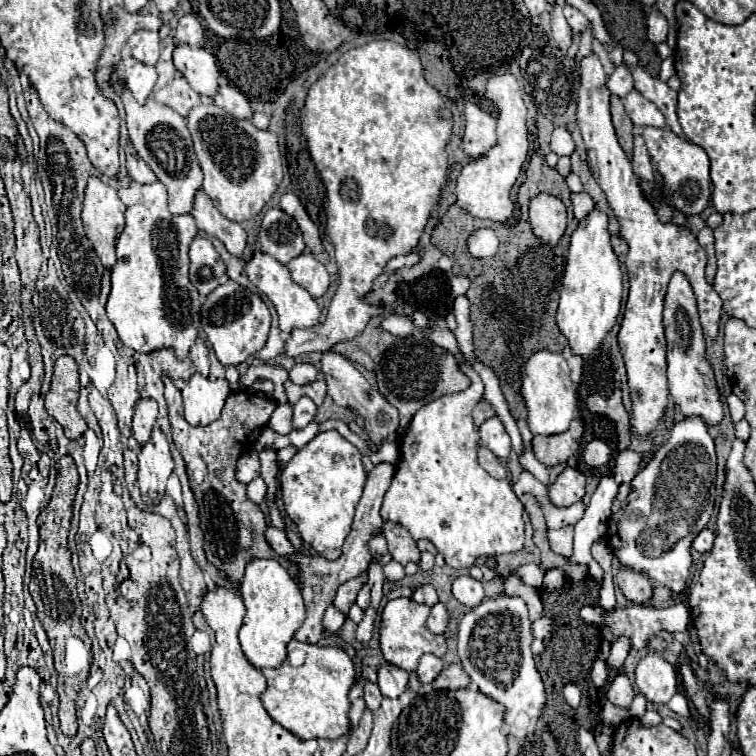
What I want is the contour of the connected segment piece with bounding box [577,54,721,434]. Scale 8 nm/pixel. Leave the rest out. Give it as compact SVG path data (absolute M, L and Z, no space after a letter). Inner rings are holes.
M587 56L579 64L581 86L579 86L579 100L577 100L577 124L587 148L587 162L591 174L595 176L597 184L607 196L609 208L617 216L621 238L627 242L629 252L625 258L627 276L629 276L629 300L625 306L625 316L619 330L619 348L625 360L627 378L629 378L629 392L633 402L633 420L631 430L639 434L649 434L663 418L665 410L669 408L669 386L665 374L665 336L661 326L661 312L663 312L663 296L665 286L675 270L681 270L697 298L697 308L701 314L701 326L705 336L715 338L719 332L719 318L721 318L721 298L713 290L713 286L705 278L705 264L707 254L697 244L697 238L691 230L679 228L675 224L659 222L653 206L645 198L639 182L641 178L635 174L631 160L621 150L615 130L611 124L609 114L609 96L603 66L597 56Z

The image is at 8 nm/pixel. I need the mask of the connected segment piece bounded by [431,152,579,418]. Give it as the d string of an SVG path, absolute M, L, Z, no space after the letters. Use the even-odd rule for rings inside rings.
M533 154L527 166L527 180L519 188L517 196L519 208L523 212L521 220L513 226L509 224L493 224L493 230L499 236L499 252L493 258L473 258L467 252L467 238L487 226L489 222L481 218L473 218L465 210L461 210L457 204L453 204L447 214L443 216L441 224L433 230L431 242L453 260L453 274L471 278L471 288L467 290L467 298L471 304L471 322L473 322L473 346L477 350L477 358L497 374L501 382L501 390L505 394L509 412L513 418L525 418L525 402L519 394L521 386L521 372L525 362L531 358L537 350L549 350L549 352L563 352L567 348L565 336L557 330L555 324L555 312L557 312L557 300L561 292L561 276L565 268L565 258L569 250L569 238L577 230L577 220L573 216L573 204L571 204L571 190L563 182L563 178L557 174L557 170L549 168L545 158L541 154ZM539 192L553 194L563 200L567 206L567 230L557 246L547 246L535 234L531 232L529 220L525 218L525 212L529 208L531 196L537 196Z

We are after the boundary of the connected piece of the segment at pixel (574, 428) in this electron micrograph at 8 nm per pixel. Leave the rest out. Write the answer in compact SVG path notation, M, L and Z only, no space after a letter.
M573 420L569 430L553 436L533 436L535 458L545 466L555 466L567 462L567 458L579 448L583 436L583 426L579 420Z

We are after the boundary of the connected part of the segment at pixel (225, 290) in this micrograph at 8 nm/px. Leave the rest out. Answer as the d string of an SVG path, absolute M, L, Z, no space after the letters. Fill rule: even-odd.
M233 280L219 284L201 306L201 324L217 360L223 366L239 366L255 356L267 342L271 314L263 300Z

